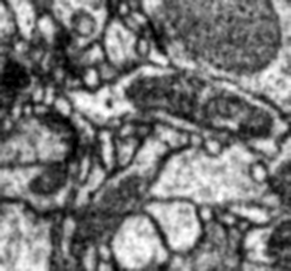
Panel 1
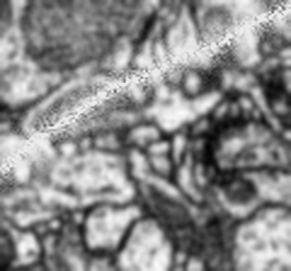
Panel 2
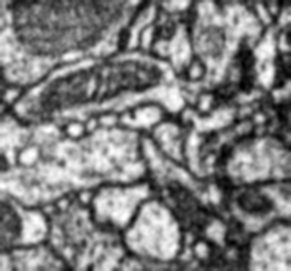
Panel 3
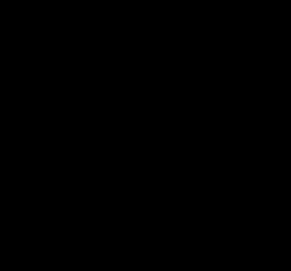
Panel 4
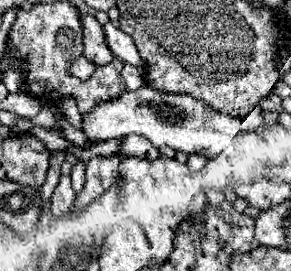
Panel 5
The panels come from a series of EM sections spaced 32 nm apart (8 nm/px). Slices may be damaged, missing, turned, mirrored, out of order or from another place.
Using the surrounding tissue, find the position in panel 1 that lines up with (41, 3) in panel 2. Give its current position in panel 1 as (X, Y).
(257, 7)

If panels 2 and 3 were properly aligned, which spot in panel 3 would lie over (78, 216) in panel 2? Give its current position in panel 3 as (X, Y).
(83, 195)

